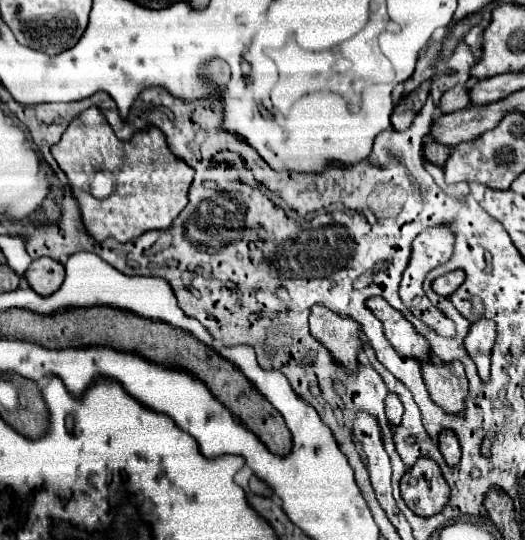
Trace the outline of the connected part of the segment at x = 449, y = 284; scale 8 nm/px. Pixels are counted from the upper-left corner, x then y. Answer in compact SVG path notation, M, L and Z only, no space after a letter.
M455 269L455 271L449 271L449 273L441 275L441 277L437 277L431 287L433 287L435 293L439 293L443 297L449 297L459 287L459 283L463 283L463 279L465 279L465 273Z

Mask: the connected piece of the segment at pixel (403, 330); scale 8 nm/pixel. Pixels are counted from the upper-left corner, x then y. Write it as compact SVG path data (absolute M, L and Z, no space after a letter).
M369 297L365 305L383 323L385 337L395 347L395 351L399 351L403 357L413 357L419 361L429 359L429 347L427 347L425 337L415 333L413 325L399 311L395 311L381 297Z

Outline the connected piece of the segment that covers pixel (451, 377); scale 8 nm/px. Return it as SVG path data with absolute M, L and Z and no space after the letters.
M447 363L445 367L427 365L427 367L421 367L421 373L431 399L443 411L453 415L463 411L469 383L461 363Z

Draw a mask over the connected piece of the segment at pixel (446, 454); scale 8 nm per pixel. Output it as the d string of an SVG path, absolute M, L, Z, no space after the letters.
M443 431L439 435L439 451L441 451L441 455L449 467L455 467L459 463L461 449L459 449L459 441L453 435L453 431Z

